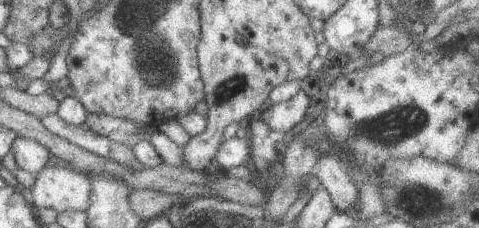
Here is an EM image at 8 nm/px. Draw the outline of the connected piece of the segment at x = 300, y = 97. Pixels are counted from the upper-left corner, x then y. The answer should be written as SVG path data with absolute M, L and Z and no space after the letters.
M299 90L283 103L265 104L259 111L259 120L268 131L293 131L293 128L303 120L308 107L309 99L306 93Z

